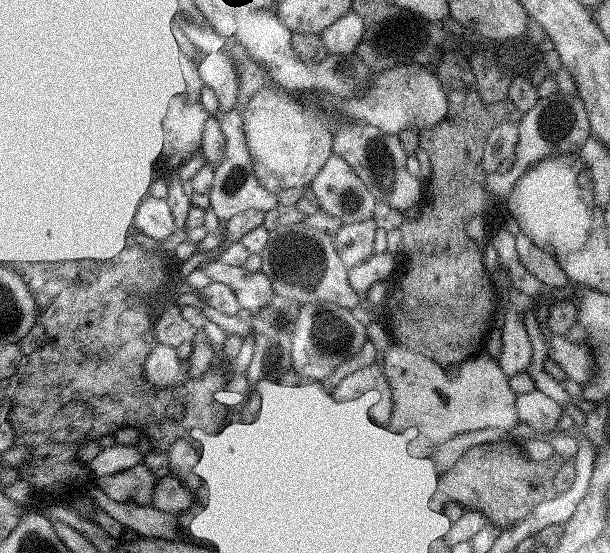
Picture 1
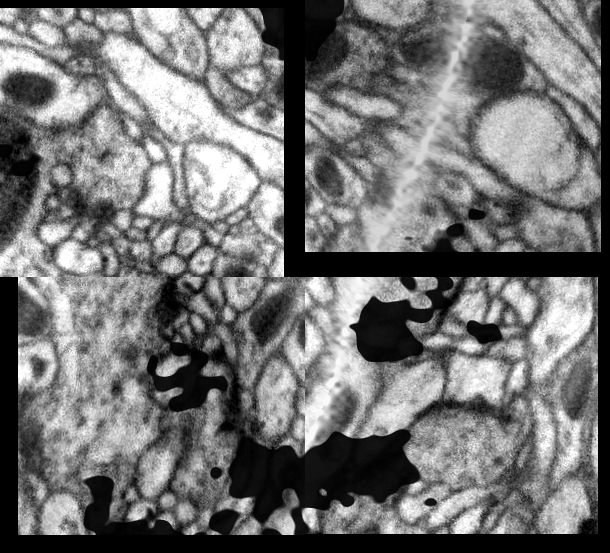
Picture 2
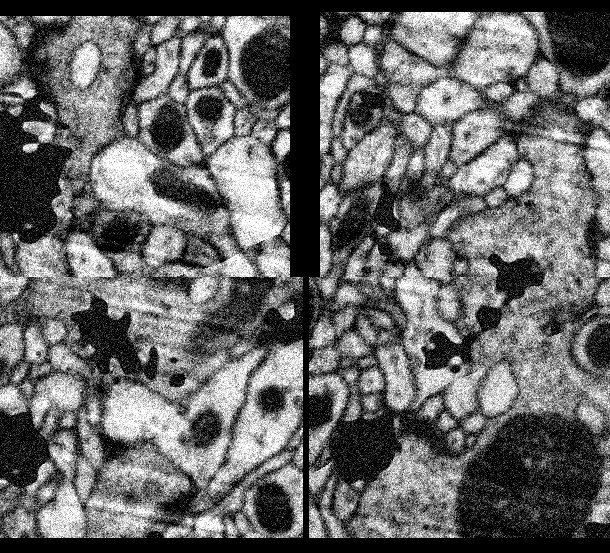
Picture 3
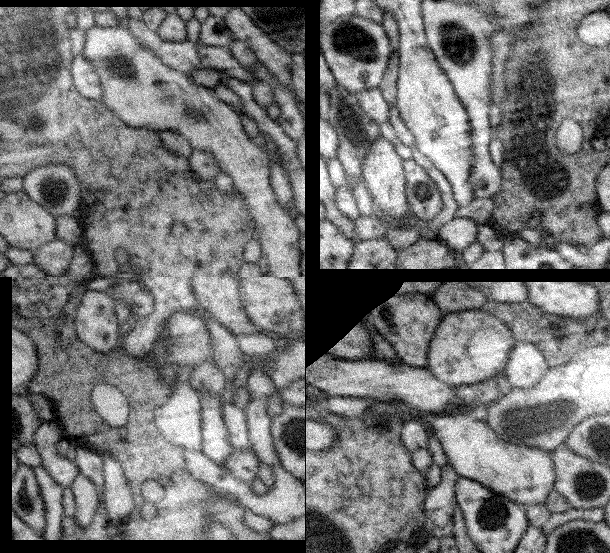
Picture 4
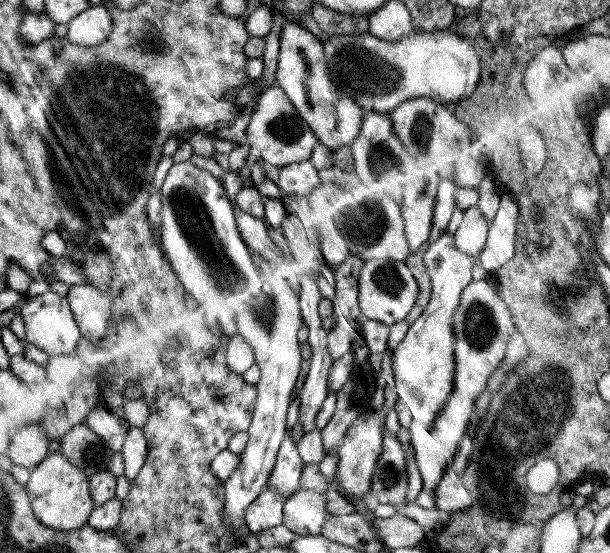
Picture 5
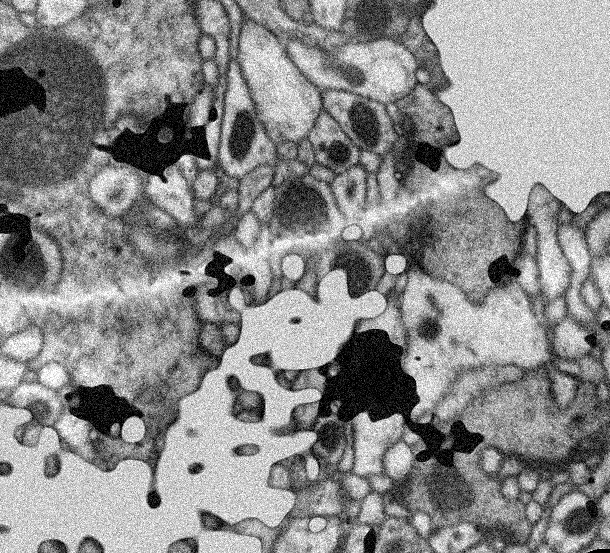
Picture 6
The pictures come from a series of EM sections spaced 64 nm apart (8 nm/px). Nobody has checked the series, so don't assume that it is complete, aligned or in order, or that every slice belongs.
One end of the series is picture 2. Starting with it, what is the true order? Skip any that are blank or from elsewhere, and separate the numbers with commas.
2, 1, 6, 3, 4, 5

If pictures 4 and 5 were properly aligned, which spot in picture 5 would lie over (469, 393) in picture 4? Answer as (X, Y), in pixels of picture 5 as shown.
(329, 15)

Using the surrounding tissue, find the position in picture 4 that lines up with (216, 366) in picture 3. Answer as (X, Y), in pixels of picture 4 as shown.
(505, 93)

